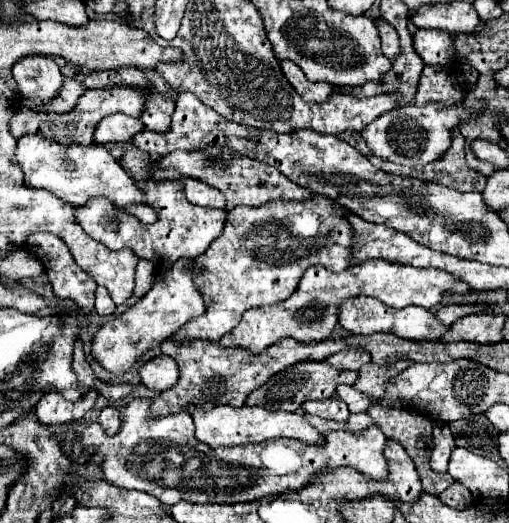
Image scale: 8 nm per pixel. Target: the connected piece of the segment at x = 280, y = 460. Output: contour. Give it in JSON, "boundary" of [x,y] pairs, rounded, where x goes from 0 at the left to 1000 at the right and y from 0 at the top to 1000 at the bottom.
{"boundary":[[[261,761],[244,780],[238,820],[226,834],[210,834],[194,807],[167,818],[155,845],[163,860],[183,857],[198,876],[198,902],[214,925],[293,941],[324,964],[356,956],[383,964],[466,964],[501,960],[525,948],[583,941],[611,925],[619,906],[646,895],[697,895],[733,918],[764,910],[764,883],[756,876],[760,837],[745,818],[725,818],[709,830],[642,826],[639,849],[595,849],[572,837],[540,837],[513,849],[411,857],[383,841],[383,815],[367,788],[332,795],[297,795],[297,761]]]}

